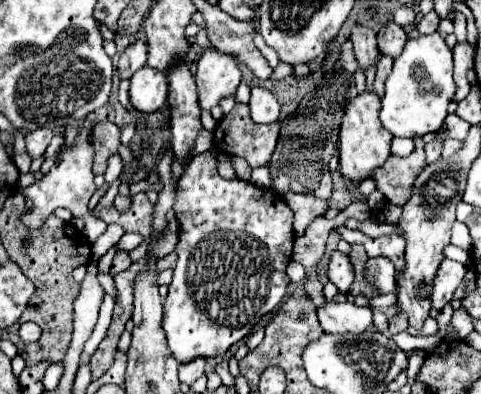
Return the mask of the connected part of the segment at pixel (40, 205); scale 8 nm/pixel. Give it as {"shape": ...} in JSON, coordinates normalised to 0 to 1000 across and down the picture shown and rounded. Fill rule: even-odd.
{"shape":[[[175,312],[166,317],[141,317],[133,322],[133,383],[121,393],[116,414],[108,419],[104,439],[96,439],[87,454],[79,454],[71,470],[46,480],[46,490],[71,510],[71,530],[58,541],[58,571],[79,576],[112,530],[133,525],[141,530],[154,551],[170,551],[179,561],[179,602],[195,612],[220,586],[220,566],[208,556],[195,556],[183,530],[183,510],[191,490],[200,485],[195,464],[195,439],[191,439],[191,409],[195,409],[195,368],[187,368],[187,332],[191,322],[179,322]]]}

